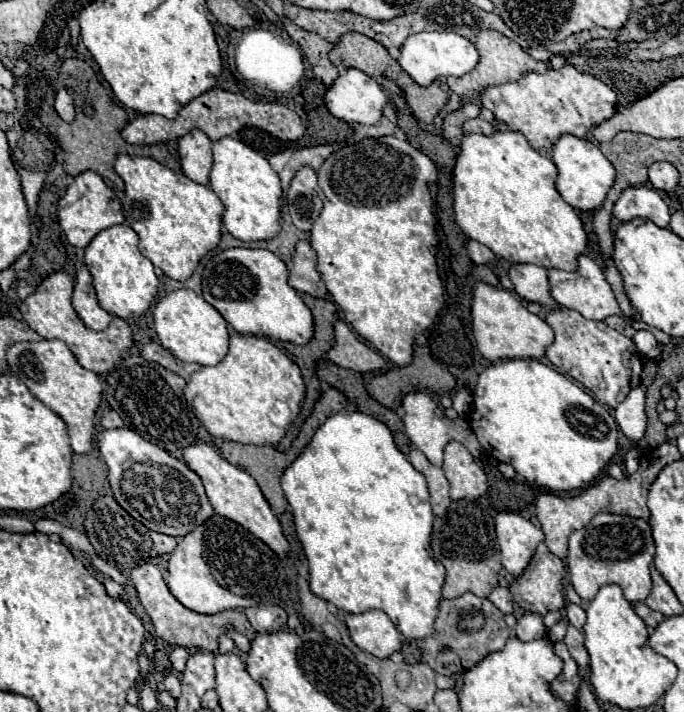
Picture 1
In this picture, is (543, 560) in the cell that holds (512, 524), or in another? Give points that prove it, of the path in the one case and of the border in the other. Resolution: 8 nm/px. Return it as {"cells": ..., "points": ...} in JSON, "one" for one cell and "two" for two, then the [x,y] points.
{"cells":"two","points":[[509,578],[520,578],[523,575],[523,572],[525,572],[527,566],[529,566],[531,558],[535,555],[537,546],[542,541],[544,541]]}

